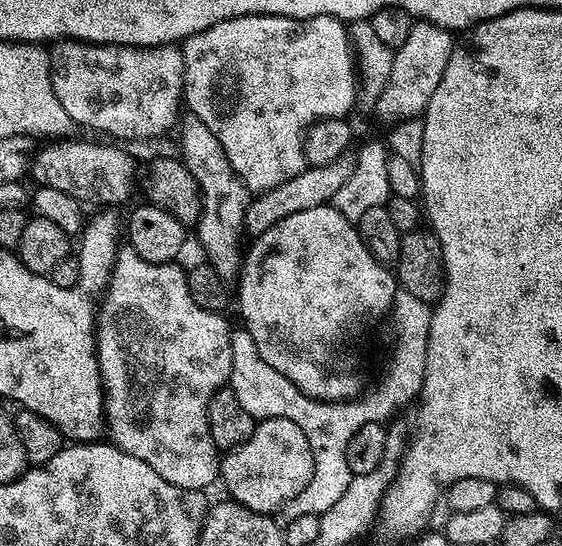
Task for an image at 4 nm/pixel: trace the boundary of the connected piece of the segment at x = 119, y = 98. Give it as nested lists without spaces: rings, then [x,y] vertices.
[[[61,40],[52,47],[51,61],[55,96],[59,96],[63,112],[67,112],[78,127],[86,126],[89,130],[110,134],[113,137],[110,139],[121,140],[117,138],[157,138],[178,125],[185,89],[185,65],[176,45],[102,46],[95,42]]]

